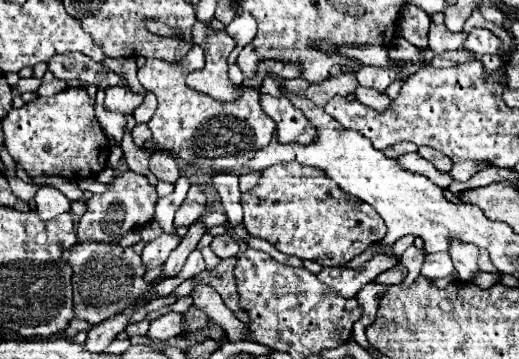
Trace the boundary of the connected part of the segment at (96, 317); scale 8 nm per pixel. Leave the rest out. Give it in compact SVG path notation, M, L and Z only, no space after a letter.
M82 242L66 250L64 260L72 266L72 286L74 286L74 314L90 324L100 324L128 306L150 298L150 284L144 280L148 268L144 268L140 256L132 248L122 248L116 244L94 244Z

